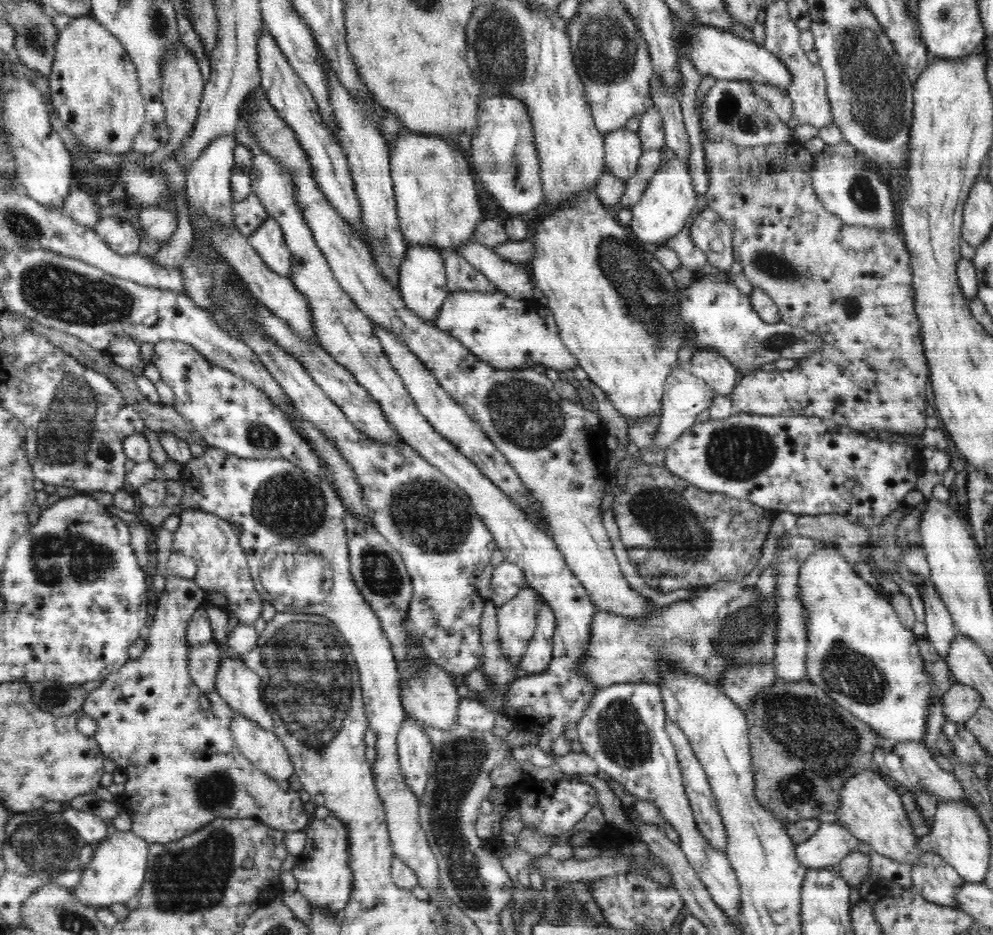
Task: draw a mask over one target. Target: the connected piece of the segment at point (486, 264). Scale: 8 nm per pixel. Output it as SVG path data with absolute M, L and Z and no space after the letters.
M474 240L454 251L442 250L444 257L450 253L460 253L474 268L483 272L488 280L494 281L499 291L505 295L514 299L531 300L534 284L528 269L522 263L503 259L494 247L484 246Z

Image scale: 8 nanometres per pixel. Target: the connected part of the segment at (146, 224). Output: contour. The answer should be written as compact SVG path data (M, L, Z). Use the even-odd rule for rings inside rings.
M160 207L141 208L139 213L139 226L148 239L167 241L178 226L176 212Z

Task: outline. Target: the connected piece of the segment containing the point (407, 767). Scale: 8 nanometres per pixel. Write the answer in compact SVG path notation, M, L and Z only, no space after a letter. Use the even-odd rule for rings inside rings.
M405 712L404 722L400 726L396 741L398 741L398 759L400 759L400 767L402 767L402 775L404 782L408 783L408 790L412 791L412 795L418 797L418 802L423 799L426 783L430 778L430 764L432 760L432 741L422 730L420 724L417 724L408 712Z

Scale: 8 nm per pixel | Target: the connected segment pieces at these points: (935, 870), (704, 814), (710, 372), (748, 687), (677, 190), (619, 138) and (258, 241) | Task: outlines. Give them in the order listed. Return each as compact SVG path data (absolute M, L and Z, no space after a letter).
M924 852L923 858L911 870L911 881L913 888L920 896L923 896L928 902L939 904L940 906L956 906L956 890L965 880L957 873L950 864L946 863L939 854L935 852Z
M667 718L666 731L668 732L668 735L670 735L672 744L675 746L675 751L677 752L678 766L681 770L681 777L697 827L699 828L701 835L708 841L708 844L711 844L712 848L726 852L726 844L728 844L726 827L724 827L724 823L722 822L722 817L720 816L718 805L716 804L716 799L714 798L714 793L712 793L708 780L708 775L706 775L706 771L702 768L702 763L698 760L698 757L690 744L689 738L678 727L678 724Z
M695 350L690 362L680 367L706 382L716 395L730 395L740 378L728 359L717 354L716 350Z
M744 664L724 670L719 688L746 713L752 698L774 680L777 676L772 664Z
M677 157L668 161L664 160L651 179L650 185L646 187L642 198L631 208L630 228L632 232L644 243L660 244L673 238L682 231L686 220L692 214L696 196L688 162Z
M620 129L604 136L605 169L613 176L628 180L635 176L643 154L637 132Z
M268 216L264 224L248 236L248 243L262 257L268 268L280 276L289 277L290 270L293 269L292 253L276 219Z

